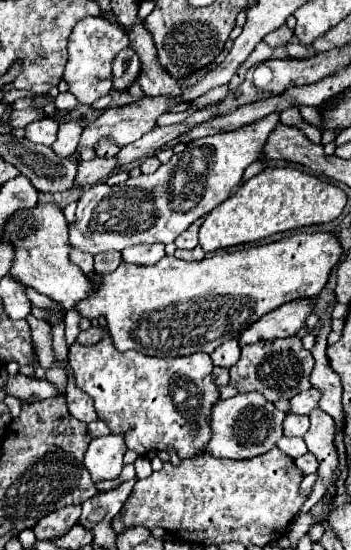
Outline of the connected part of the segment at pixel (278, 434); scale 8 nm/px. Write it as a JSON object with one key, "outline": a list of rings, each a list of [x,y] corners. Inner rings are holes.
{"outline":[[[260,392],[236,394],[228,400],[218,400],[210,414],[212,438],[206,444],[206,452],[216,458],[246,460],[270,452],[282,438],[282,424],[286,414],[280,412],[272,402],[268,402]]]}

